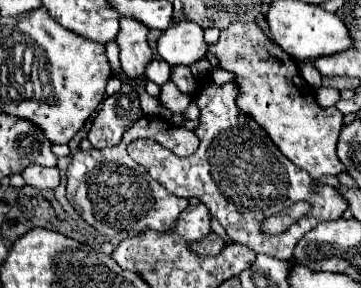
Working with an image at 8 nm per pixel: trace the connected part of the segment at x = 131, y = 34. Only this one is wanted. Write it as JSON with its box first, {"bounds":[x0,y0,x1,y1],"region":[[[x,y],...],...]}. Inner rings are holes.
{"bounds":[117,17,153,77],"region":[[[121,17],[117,43],[121,49],[121,67],[129,77],[145,77],[145,67],[153,61],[153,51],[147,45],[147,29],[139,21]]]}

